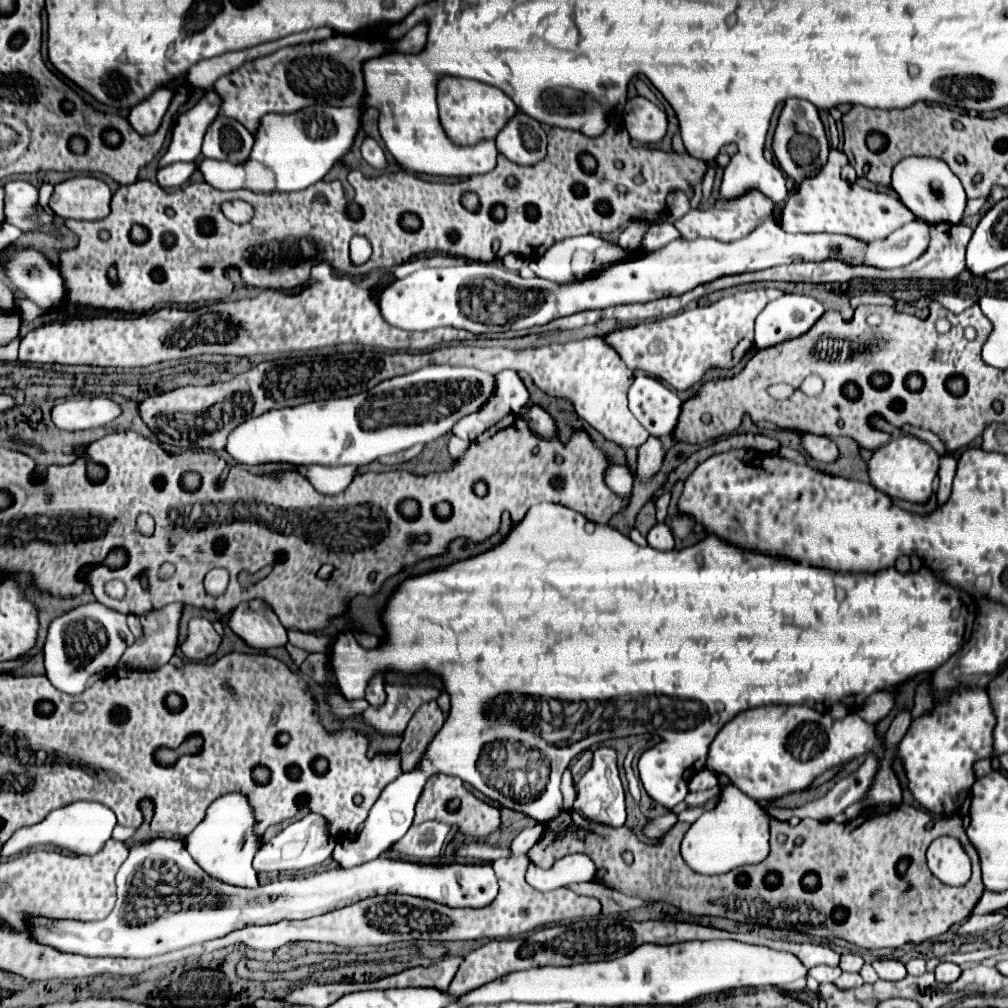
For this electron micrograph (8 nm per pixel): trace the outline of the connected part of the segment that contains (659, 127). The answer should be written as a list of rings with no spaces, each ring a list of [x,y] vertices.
[[[635,96],[625,104],[625,126],[631,138],[651,144],[659,142],[667,130],[667,116],[661,108],[657,108],[651,100],[643,96]]]

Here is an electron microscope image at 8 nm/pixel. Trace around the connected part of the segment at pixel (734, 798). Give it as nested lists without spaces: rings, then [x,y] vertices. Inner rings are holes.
[[[719,776],[719,782],[729,784],[721,786],[719,804],[713,810],[703,812],[701,818],[691,824],[681,844],[683,860],[699,874],[725,874],[737,866],[758,864],[767,858],[770,851],[769,814],[739,788],[731,786],[727,776]]]

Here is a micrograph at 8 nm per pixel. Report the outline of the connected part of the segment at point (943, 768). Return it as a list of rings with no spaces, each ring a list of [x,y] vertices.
[[[959,688],[955,694],[951,694],[951,698],[947,698],[947,702],[935,706],[931,716],[915,720],[899,746],[899,758],[905,764],[909,788],[915,800],[933,814],[955,814],[955,796],[969,790],[975,782],[973,762],[991,758],[993,726],[995,716],[991,716],[991,704],[985,688]]]

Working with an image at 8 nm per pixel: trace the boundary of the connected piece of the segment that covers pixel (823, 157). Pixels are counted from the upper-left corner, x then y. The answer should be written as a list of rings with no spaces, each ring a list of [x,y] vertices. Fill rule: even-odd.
[[[787,98],[785,100],[785,106],[781,110],[781,116],[779,116],[779,122],[777,122],[777,128],[775,128],[775,136],[773,136],[773,154],[775,154],[775,160],[779,162],[779,166],[783,168],[783,172],[787,176],[791,176],[793,180],[801,182],[805,176],[811,176],[815,170],[819,170],[825,162],[827,162],[827,154],[829,154],[829,144],[827,144],[827,138],[825,138],[825,130],[823,130],[823,124],[819,120],[819,112],[815,110],[815,106],[807,100],[801,100],[801,98]],[[795,134],[807,134],[811,136],[813,140],[817,140],[817,146],[819,146],[819,152],[817,152],[817,158],[821,160],[813,160],[809,164],[799,164],[795,162],[793,158],[793,152],[791,152],[791,142],[793,142],[793,136]]]

